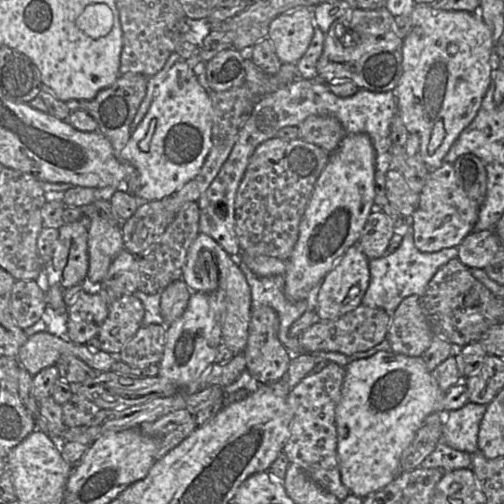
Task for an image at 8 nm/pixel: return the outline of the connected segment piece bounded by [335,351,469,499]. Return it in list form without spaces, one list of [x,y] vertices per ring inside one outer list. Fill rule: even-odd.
[[[379,351],[345,367],[340,401],[336,407],[337,461],[343,485],[351,494],[366,498],[386,487],[399,474],[400,459],[424,420],[432,413],[458,410],[469,402],[464,381],[442,391],[425,366],[422,357],[410,357],[392,351]]]

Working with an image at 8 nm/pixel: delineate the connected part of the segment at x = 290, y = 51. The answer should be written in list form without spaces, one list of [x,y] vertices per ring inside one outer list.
[[[303,6],[275,17],[269,24],[267,38],[282,64],[296,63],[307,50],[314,30],[313,8]]]

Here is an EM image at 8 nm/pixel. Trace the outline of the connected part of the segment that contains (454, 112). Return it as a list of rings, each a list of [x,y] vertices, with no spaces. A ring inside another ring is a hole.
[[[416,3],[410,18],[411,29],[407,36],[403,39],[402,45],[401,76],[397,86],[392,91],[396,99],[397,113],[400,115],[408,133],[415,133],[419,136],[420,146],[418,155],[421,157],[428,170],[432,171],[442,165],[444,162],[444,157],[448,153],[450,147],[461,134],[461,132],[472,122],[481,106],[482,99],[491,82],[490,57],[493,49],[493,34],[490,27],[480,17],[479,9],[476,9],[474,12],[463,10],[440,10],[432,8],[429,4],[426,3]],[[438,132],[443,133],[443,139],[440,145],[431,154],[428,154],[428,145],[432,140],[433,135],[438,134]]]

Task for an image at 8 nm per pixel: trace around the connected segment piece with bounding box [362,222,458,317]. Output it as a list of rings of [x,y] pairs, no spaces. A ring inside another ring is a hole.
[[[408,222],[408,231],[402,236],[402,240],[398,248],[391,254],[369,261],[370,280],[369,286],[362,298],[362,305],[371,308],[384,309],[391,317],[403,299],[412,295],[420,297],[425,292],[429,281],[432,279],[437,270],[451,259],[456,258],[457,254],[457,247],[444,248],[432,253],[420,252],[414,245],[412,227]]]

